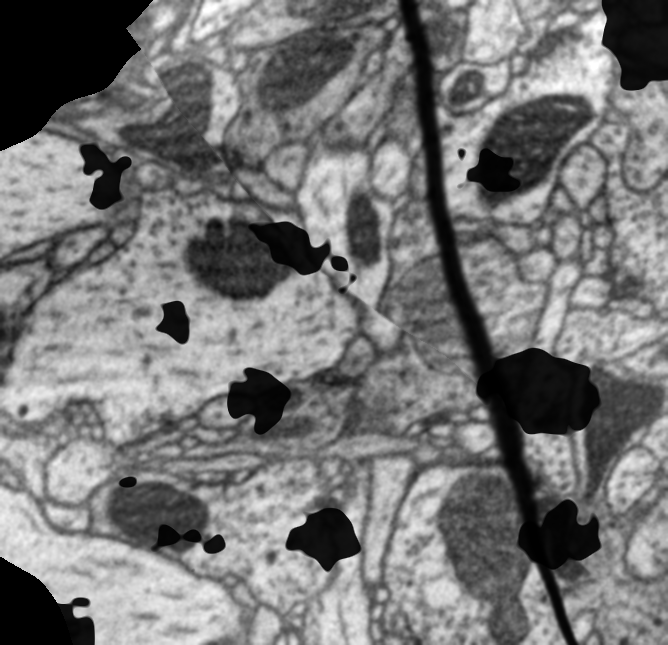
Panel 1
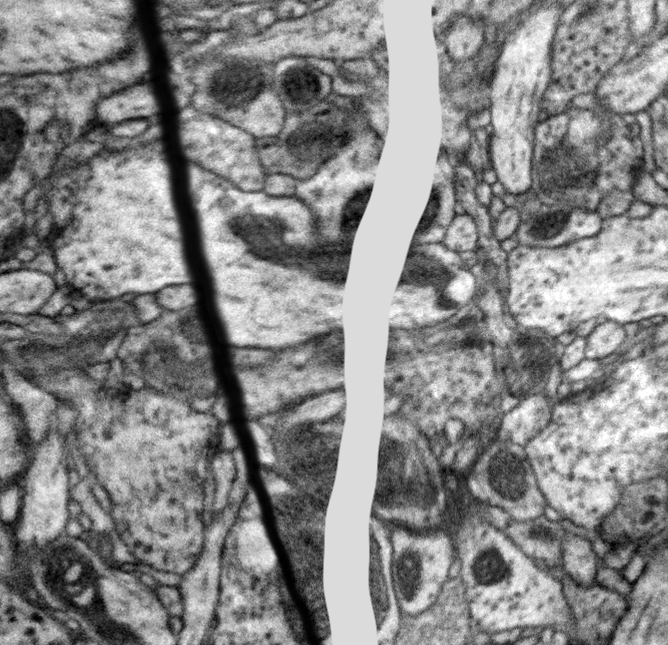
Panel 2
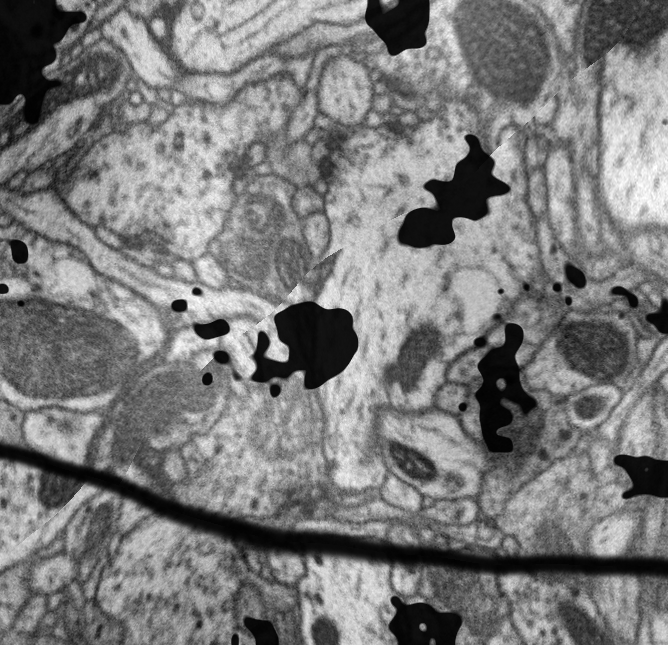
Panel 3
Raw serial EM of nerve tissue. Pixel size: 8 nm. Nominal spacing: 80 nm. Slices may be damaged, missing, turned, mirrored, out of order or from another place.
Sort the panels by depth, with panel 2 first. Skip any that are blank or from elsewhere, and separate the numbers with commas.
2, 3, 1

